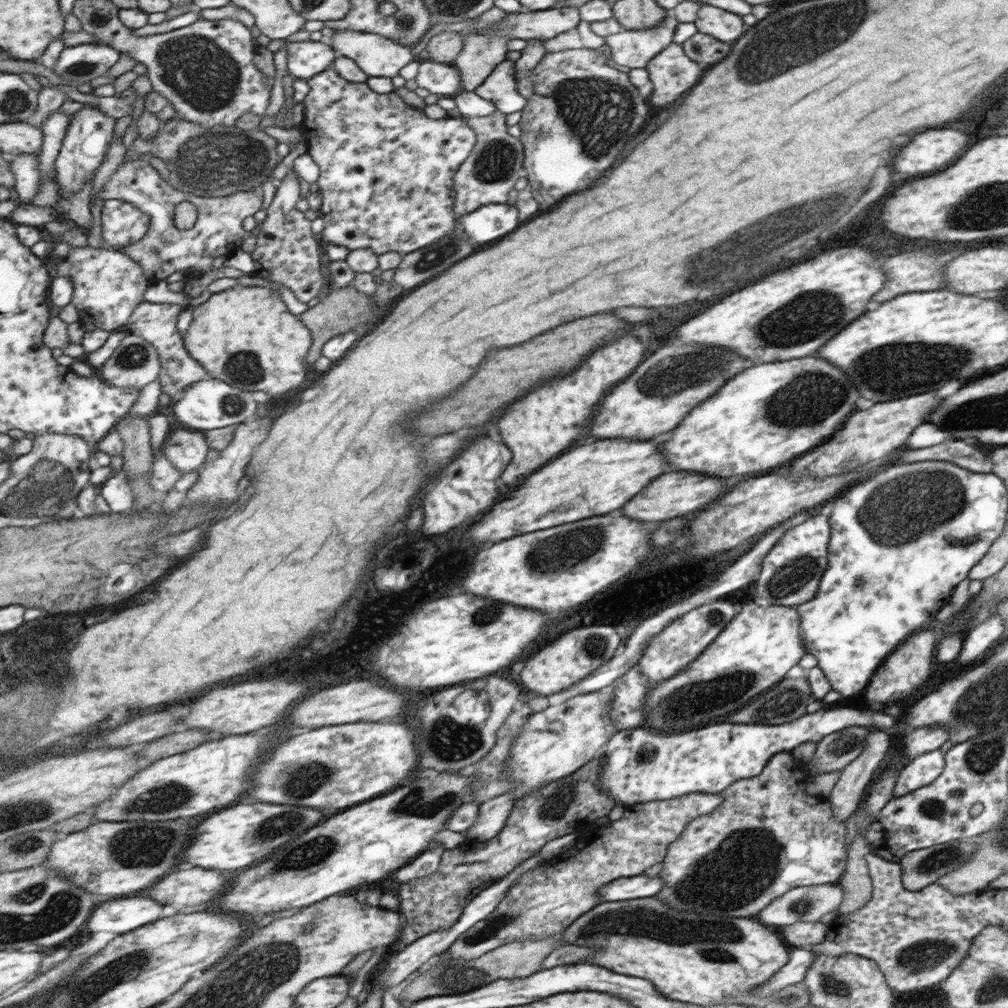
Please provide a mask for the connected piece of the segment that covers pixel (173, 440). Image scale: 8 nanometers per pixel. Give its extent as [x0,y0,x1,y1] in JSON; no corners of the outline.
[164,429,209,476]

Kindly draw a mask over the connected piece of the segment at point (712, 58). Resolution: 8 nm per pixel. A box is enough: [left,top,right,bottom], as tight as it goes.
[681,31,731,70]

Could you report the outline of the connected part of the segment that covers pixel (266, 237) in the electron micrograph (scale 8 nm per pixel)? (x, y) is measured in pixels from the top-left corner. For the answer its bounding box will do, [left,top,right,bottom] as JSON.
[253,170,325,304]

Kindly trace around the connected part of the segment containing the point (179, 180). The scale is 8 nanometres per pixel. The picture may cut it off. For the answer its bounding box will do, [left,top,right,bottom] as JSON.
[125,115,283,197]

